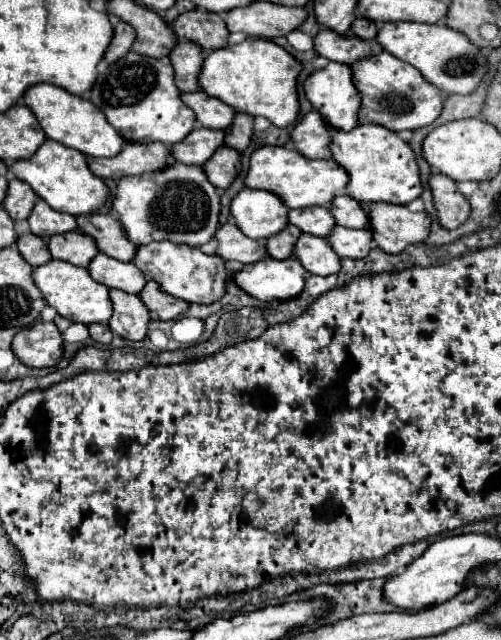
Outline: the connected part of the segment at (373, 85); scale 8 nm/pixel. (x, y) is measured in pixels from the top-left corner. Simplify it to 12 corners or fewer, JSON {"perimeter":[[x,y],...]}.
{"perimeter":[[389,52],[351,64],[359,122],[417,130],[441,92]]}

